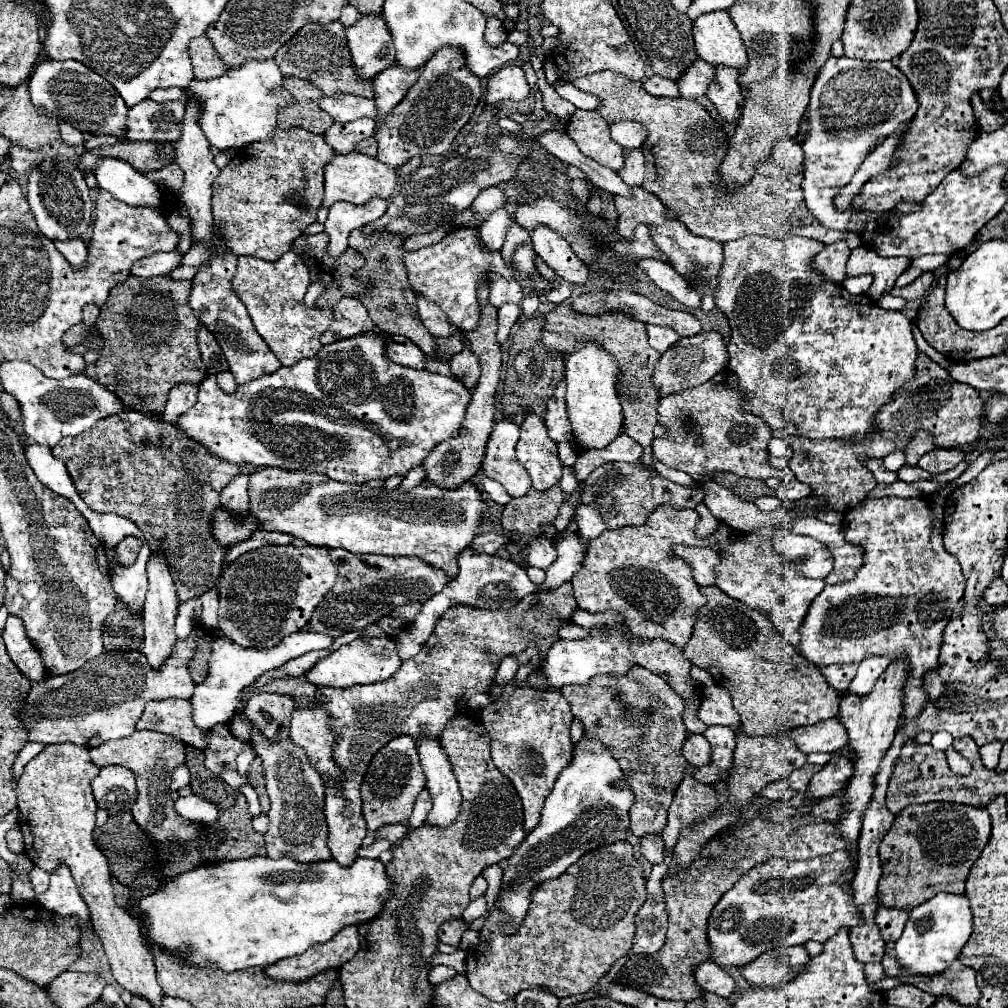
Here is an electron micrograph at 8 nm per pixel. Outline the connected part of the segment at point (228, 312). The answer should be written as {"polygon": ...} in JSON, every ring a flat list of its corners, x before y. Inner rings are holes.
{"polygon":[[232,253,214,257,206,267,202,267,196,277,192,279,192,291,188,297,188,303,194,311,194,315,200,319,200,323,204,327,208,327,214,337,218,339,228,363,230,363,230,371,236,377,238,385,244,385,248,381,254,381,262,375,270,375,274,371,278,371,282,367,280,359,276,359,276,355,272,355,272,351,268,351,268,345,264,343,264,339,260,339,260,335,256,335,256,329,252,327,252,319,244,307,244,303,240,301,240,297,234,293,230,281,234,277,236,271,236,261,238,257,234,257]]}

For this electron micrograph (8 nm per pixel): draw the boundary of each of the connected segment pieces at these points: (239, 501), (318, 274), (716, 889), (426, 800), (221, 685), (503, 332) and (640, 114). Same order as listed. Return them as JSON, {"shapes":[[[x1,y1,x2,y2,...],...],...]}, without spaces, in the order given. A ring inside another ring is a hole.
{"shapes":[[[236,475,222,491,222,507,226,507,226,511,232,517,246,517,248,509,250,509,250,501,248,501,248,475]],[[318,233,318,235,306,235,306,237,298,237,294,241,294,251,306,261,306,265,310,267,312,271,312,281,322,281,326,285,326,293,316,301,316,307,326,307,326,305,336,305,336,301,340,297,356,297,362,293,362,283,360,281,354,281,352,279,352,273,356,269,360,269,364,265,364,257,348,247,348,251,340,257,340,259,334,259,326,253,326,243,328,243,328,237,326,233]],[[760,809,750,821,738,815,736,823,722,829,704,845,704,849,700,849,700,857,692,861,692,867,688,867,688,871,680,871,680,875,666,875,662,879,668,913,666,943,658,953,630,955,610,983,634,987,638,991,670,1001,692,1001,700,997,702,989,694,981,692,969,698,963,708,961,710,957,706,921,720,897,728,889,732,889,746,871,772,857,810,859,818,855,828,855,842,847,846,847,846,843,836,837,836,829,832,823,810,823,800,825,798,829,786,829,782,823,772,821,766,809]],[[423,791,416,800,412,817,408,819,408,827,410,827,410,829,416,829,416,827,424,825,424,821,426,821,426,817,428,817,428,813,430,813,432,808,431,797,429,795,423,796]],[[214,631,212,657,208,661,208,675,202,683,198,683,194,687,194,695,190,697,192,721,202,731,208,731,218,723,226,723,236,713,236,699,238,699,240,689,254,683,264,671,280,667,286,661,290,661,294,657,300,657,308,651,330,649,332,643,334,643,334,637,330,637,330,635,312,633,312,631,298,631,298,633,292,633,292,635,284,637,278,647,268,649,268,651,258,651,258,649,244,649,244,647,232,643,228,637,224,637,222,631]],[[508,303,498,309,498,333,496,333,498,343,504,343,508,339,508,333,520,315,522,315,522,309,516,303]],[[612,71,580,77,576,79,574,87,600,99,596,113,606,119,606,123,638,121,646,127,648,137,642,148,646,171,642,189,654,193,694,235,708,237,718,243,756,233,774,239,784,239,786,235,802,235,822,241,824,245,845,239,851,250,862,244,858,234,840,233,820,227,812,213,806,209,800,187,788,183,772,159,756,167,756,175,746,187,728,195,720,195,712,183,716,179,718,165,728,151,728,137,726,131,706,113,698,101,648,95,642,87,642,81,628,81,620,75,614,75]]]}

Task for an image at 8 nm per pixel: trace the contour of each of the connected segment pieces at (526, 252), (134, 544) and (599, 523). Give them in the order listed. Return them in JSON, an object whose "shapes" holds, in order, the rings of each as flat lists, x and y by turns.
{"shapes":[[[518,247,516,255,514,255,514,261,516,261,520,271,524,271,528,275,534,275,538,271,536,271,536,267,532,263,532,257,534,257,534,249,532,247]],[[128,536,124,538,124,541,120,541,114,549,114,559,118,565,132,565,140,553,140,547,142,547,142,541,134,536]],[[580,505,576,507,576,521,578,521,578,531,582,539,590,541,598,537,606,527,604,527,604,517,600,513,598,505]]]}

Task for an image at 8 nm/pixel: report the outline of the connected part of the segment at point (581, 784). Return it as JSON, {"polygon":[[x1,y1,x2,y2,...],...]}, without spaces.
{"polygon":[[584,733,574,745,572,761,560,773,544,803,540,825,526,835,516,853,506,861,500,887,502,901,498,905,512,917,512,925,502,927,504,933,518,929,520,919,524,919,530,905,528,895,536,885,562,875,584,853,628,837,628,813,634,803,634,795,630,787,616,787,616,783,622,781,624,773,616,759,612,759,612,753,606,751,600,741]]}

